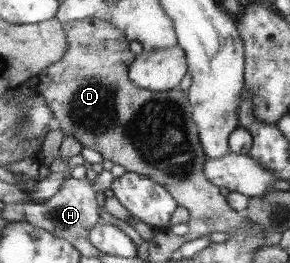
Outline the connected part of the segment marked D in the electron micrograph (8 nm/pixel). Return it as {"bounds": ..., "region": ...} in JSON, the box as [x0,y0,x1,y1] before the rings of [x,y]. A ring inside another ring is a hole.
{"bounds":[34,20,251,240],"region":[[[88,20],[70,21],[63,23],[66,31],[66,52],[54,64],[47,66],[37,75],[34,84],[35,92],[39,93],[53,111],[54,123],[61,127],[64,135],[73,135],[84,148],[90,148],[114,164],[120,164],[128,172],[140,173],[142,176],[154,179],[169,190],[176,199],[178,207],[189,211],[189,231],[184,240],[194,240],[206,237],[213,232],[230,232],[236,234],[238,230],[246,229],[251,222],[243,213],[233,210],[220,192],[220,187],[212,184],[204,176],[204,162],[206,155],[198,139],[198,128],[191,118],[191,107],[186,92],[173,89],[165,92],[153,92],[134,85],[129,78],[129,66],[137,57],[129,47],[129,40],[122,30],[108,21]],[[162,128],[174,128],[171,140],[162,138]]]}

